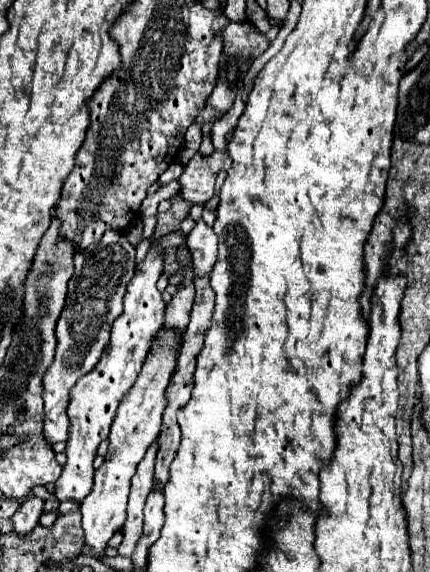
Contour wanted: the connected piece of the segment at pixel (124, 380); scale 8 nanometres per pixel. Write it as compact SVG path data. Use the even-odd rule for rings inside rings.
M180 195L170 199L170 203L172 203L170 211L158 213L158 223L156 223L156 231L154 231L152 249L150 249L146 261L138 267L132 281L128 283L126 297L124 297L124 311L112 325L110 343L108 343L108 349L104 349L104 357L100 359L100 365L96 365L96 369L92 369L92 373L86 373L78 381L76 389L72 391L72 405L68 405L68 415L72 417L72 429L70 429L68 449L66 449L68 461L64 465L62 477L54 483L56 485L56 497L60 501L66 501L66 499L82 501L90 493L94 467L92 467L92 459L86 457L88 447L98 447L110 435L110 425L116 417L118 405L124 399L124 395L134 387L134 383L136 383L136 379L142 371L142 363L148 355L152 337L164 323L166 305L162 301L162 295L156 289L156 281L162 275L162 253L156 249L156 243L160 241L160 237L164 237L164 235L172 233L174 229L178 229L182 219L188 217L188 209L190 209L188 205L184 205L184 201L180 201ZM82 447L86 447L84 449L86 453L82 453ZM70 473L74 473L72 479L64 477L64 475L70 475ZM58 485L68 485L68 487L72 485L72 491L64 493L62 489L58 489Z

